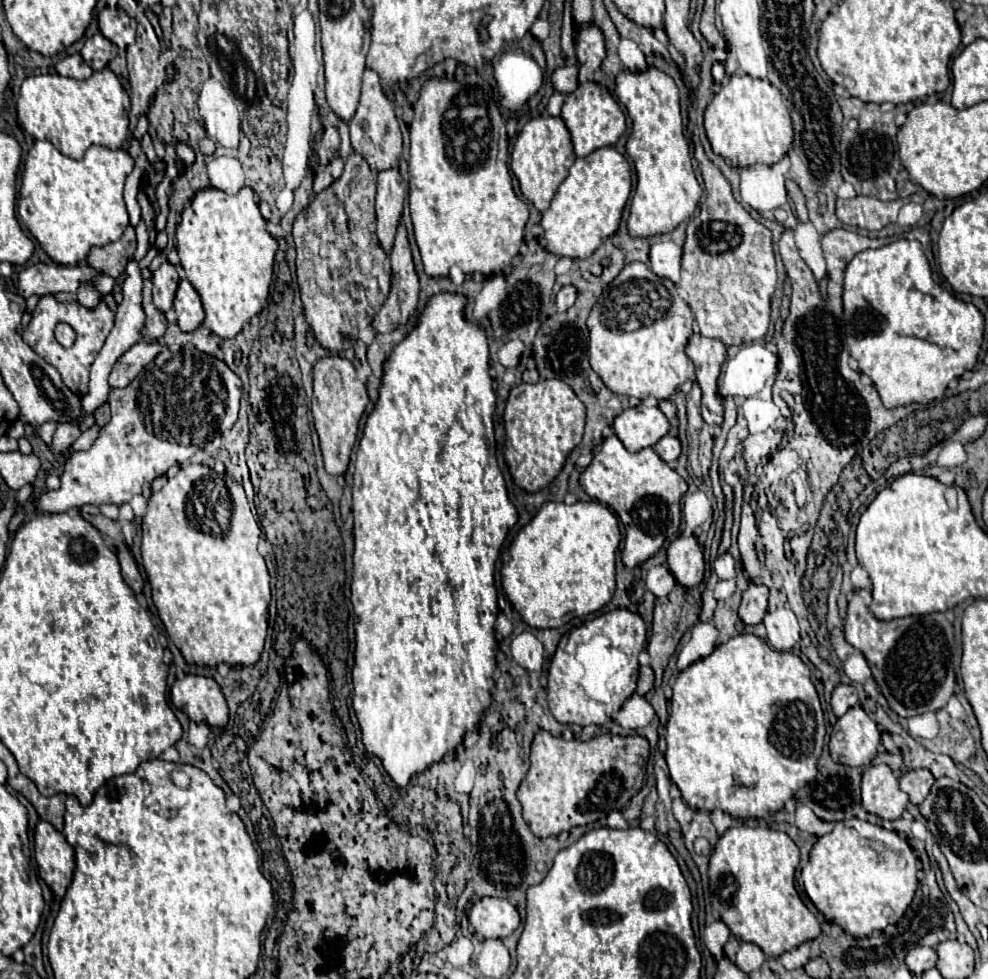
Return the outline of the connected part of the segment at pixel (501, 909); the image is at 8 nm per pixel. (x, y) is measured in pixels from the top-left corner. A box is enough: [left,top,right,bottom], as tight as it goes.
[469,897,519,939]

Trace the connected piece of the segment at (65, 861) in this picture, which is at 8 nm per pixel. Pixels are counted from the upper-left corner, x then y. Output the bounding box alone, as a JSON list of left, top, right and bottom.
[35,821,75,899]

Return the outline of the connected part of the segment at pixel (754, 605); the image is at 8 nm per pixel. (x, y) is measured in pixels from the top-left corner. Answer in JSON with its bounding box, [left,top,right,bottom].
[739,585,767,625]

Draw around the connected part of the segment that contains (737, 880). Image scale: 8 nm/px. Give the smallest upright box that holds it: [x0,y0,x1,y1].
[709,825,821,959]

